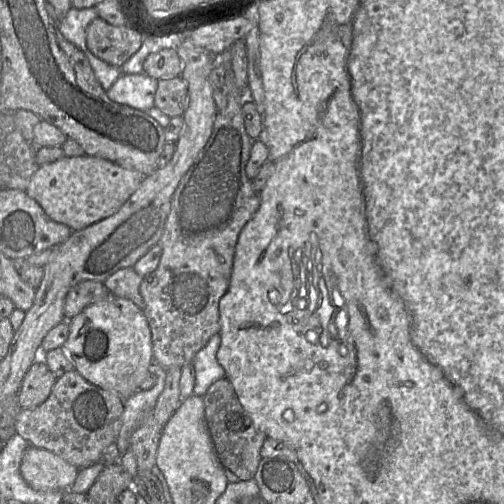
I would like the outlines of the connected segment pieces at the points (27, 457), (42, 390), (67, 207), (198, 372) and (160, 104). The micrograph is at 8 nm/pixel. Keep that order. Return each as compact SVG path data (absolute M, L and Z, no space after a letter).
M30 446L23 454L20 473L26 483L37 491L68 491L79 469L51 451Z
M37 359L25 374L18 392L22 409L32 409L43 404L51 394L57 377L46 363Z
M87 155L65 156L55 162L39 166L31 177L25 192L38 202L53 221L65 224L73 231L79 231L115 214L139 188L144 177L147 176L143 176L138 171L126 169L104 158Z
M220 334L213 335L192 360L195 370L195 395L203 397L215 381L226 378L225 370L217 360L220 344Z
M182 76L158 79L154 106L169 117L182 116L188 104L188 85Z

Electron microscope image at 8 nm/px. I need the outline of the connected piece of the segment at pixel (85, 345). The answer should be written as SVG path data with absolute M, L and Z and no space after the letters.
M110 294L105 300L89 305L67 322L70 332L62 348L84 379L124 400L140 391L140 384L146 378L154 360L151 330L141 308L129 299Z

